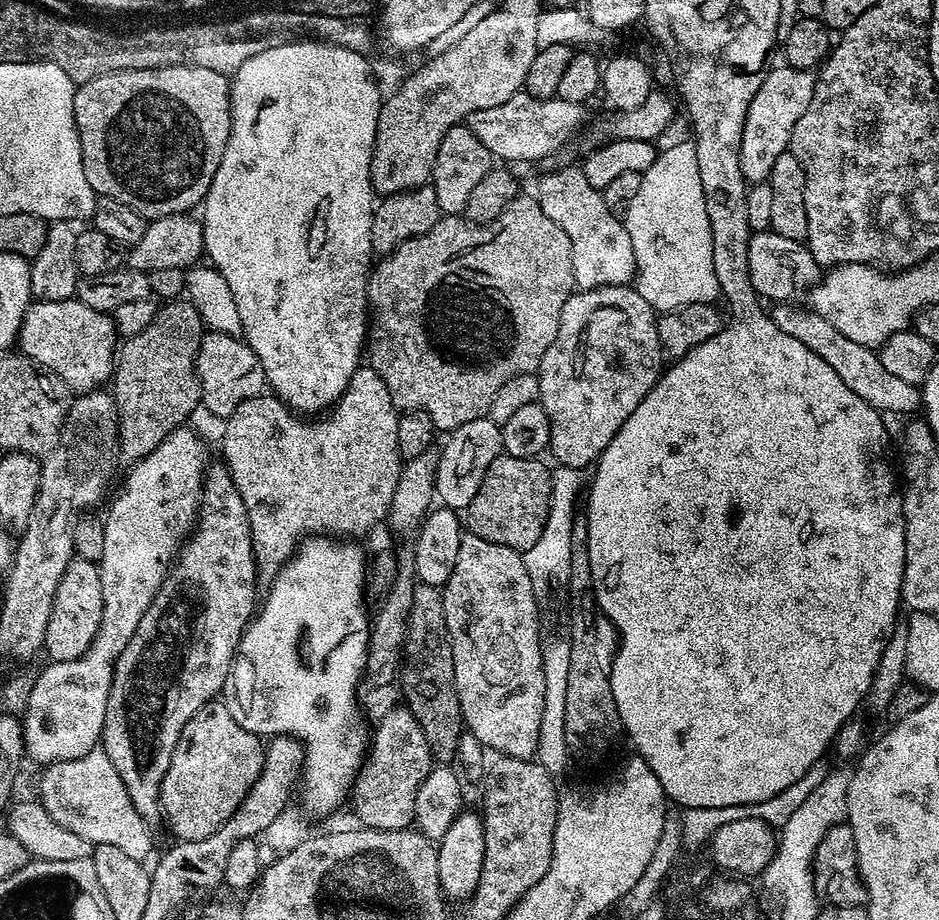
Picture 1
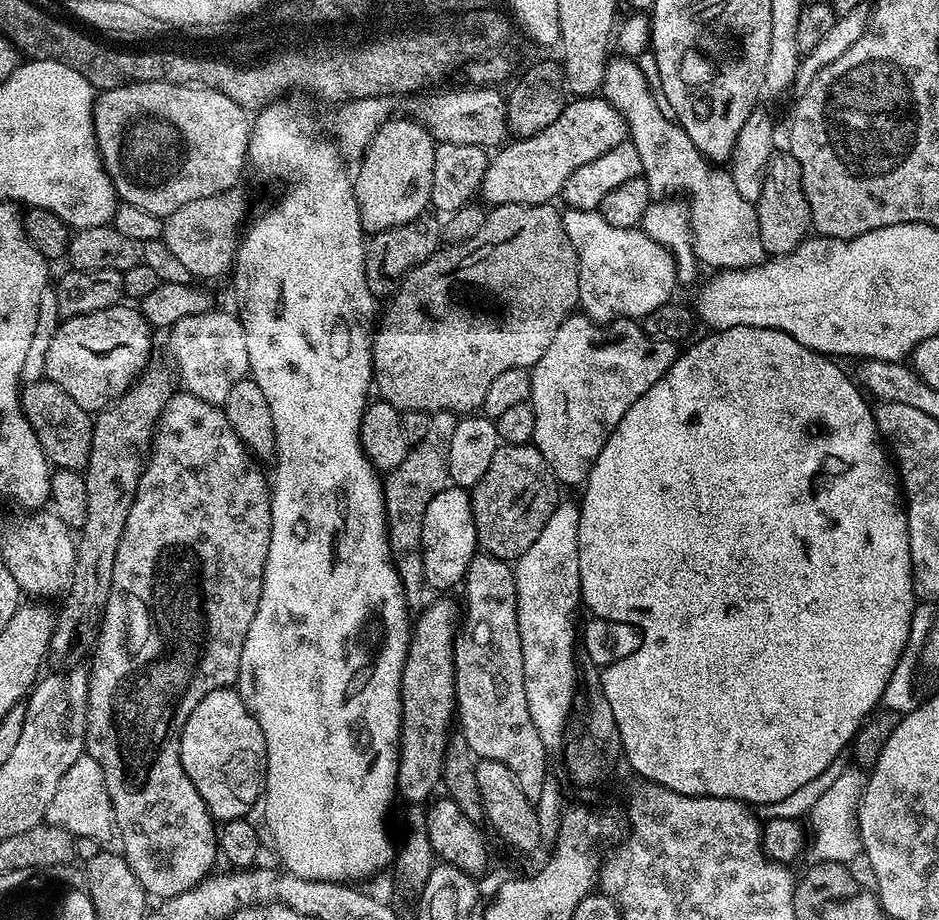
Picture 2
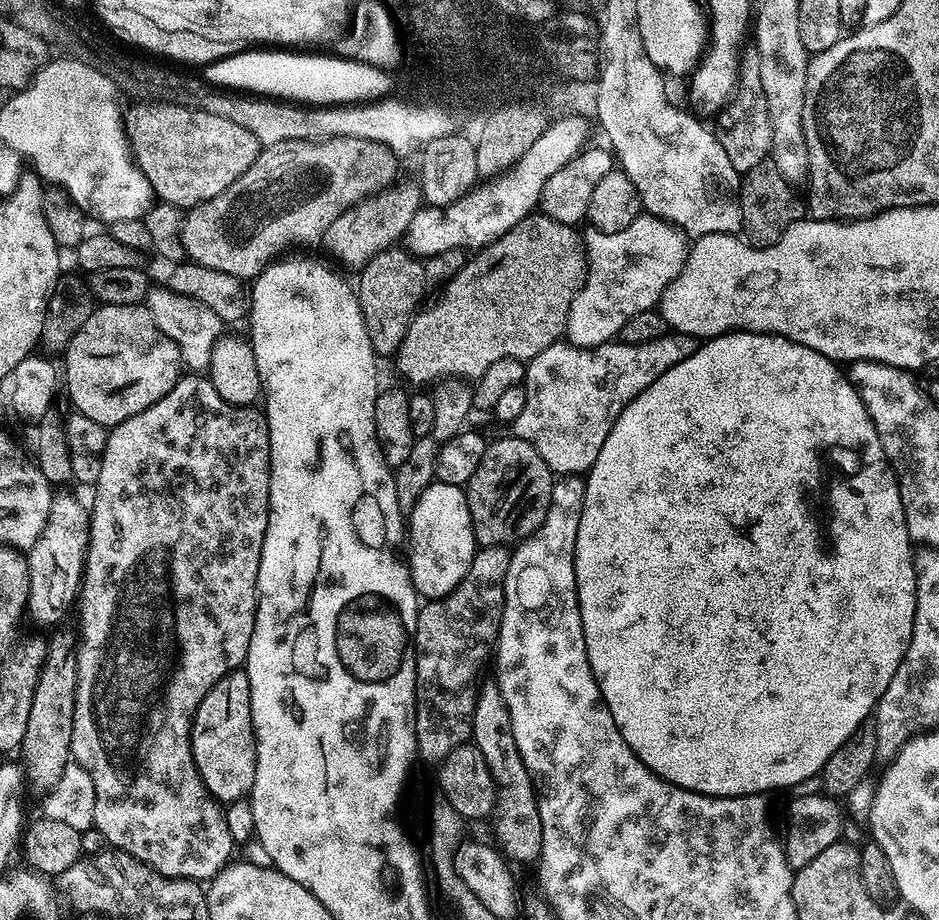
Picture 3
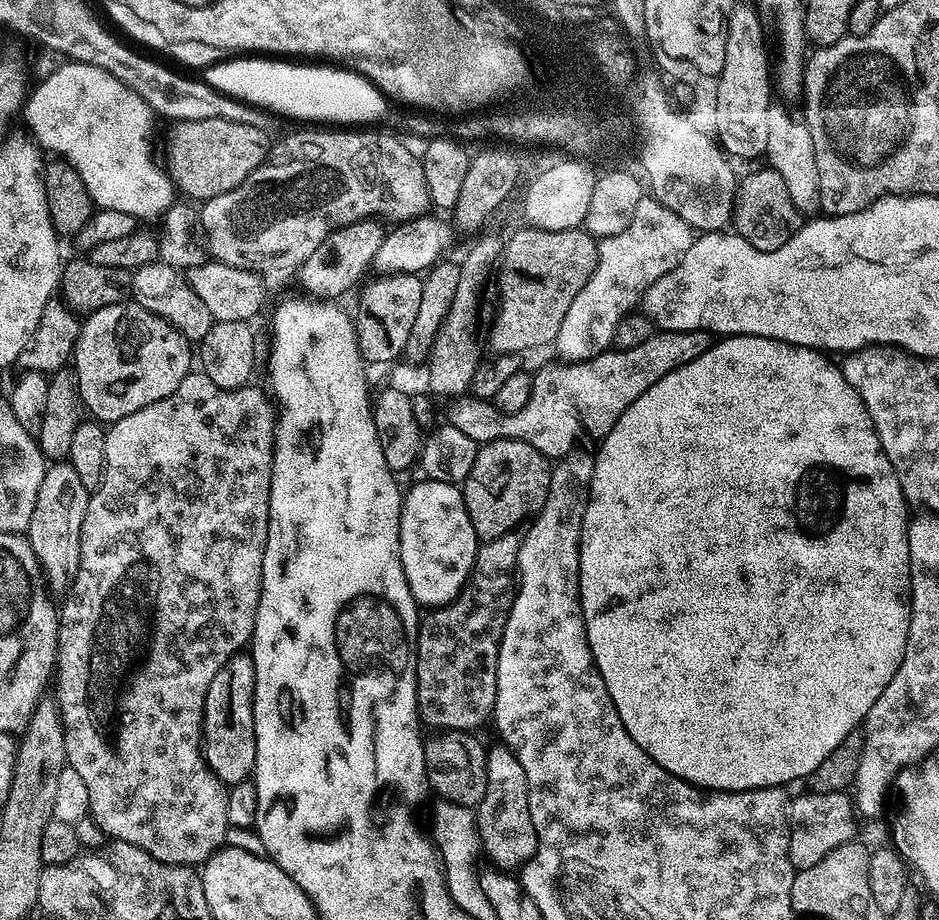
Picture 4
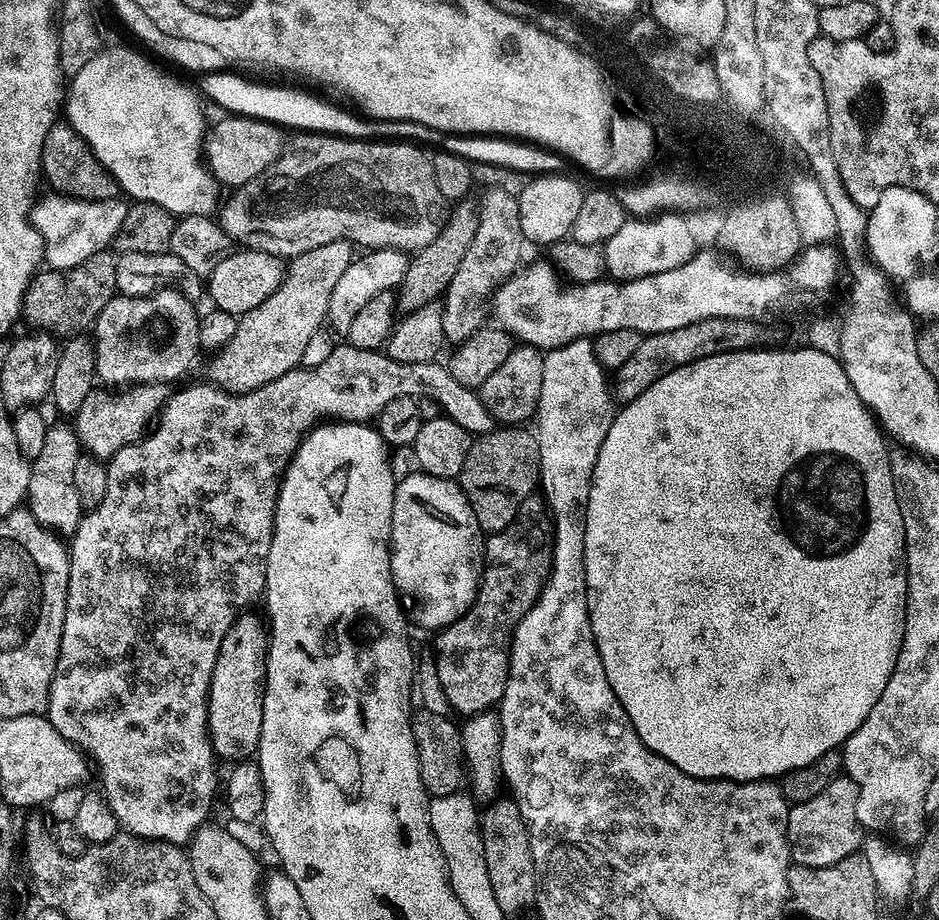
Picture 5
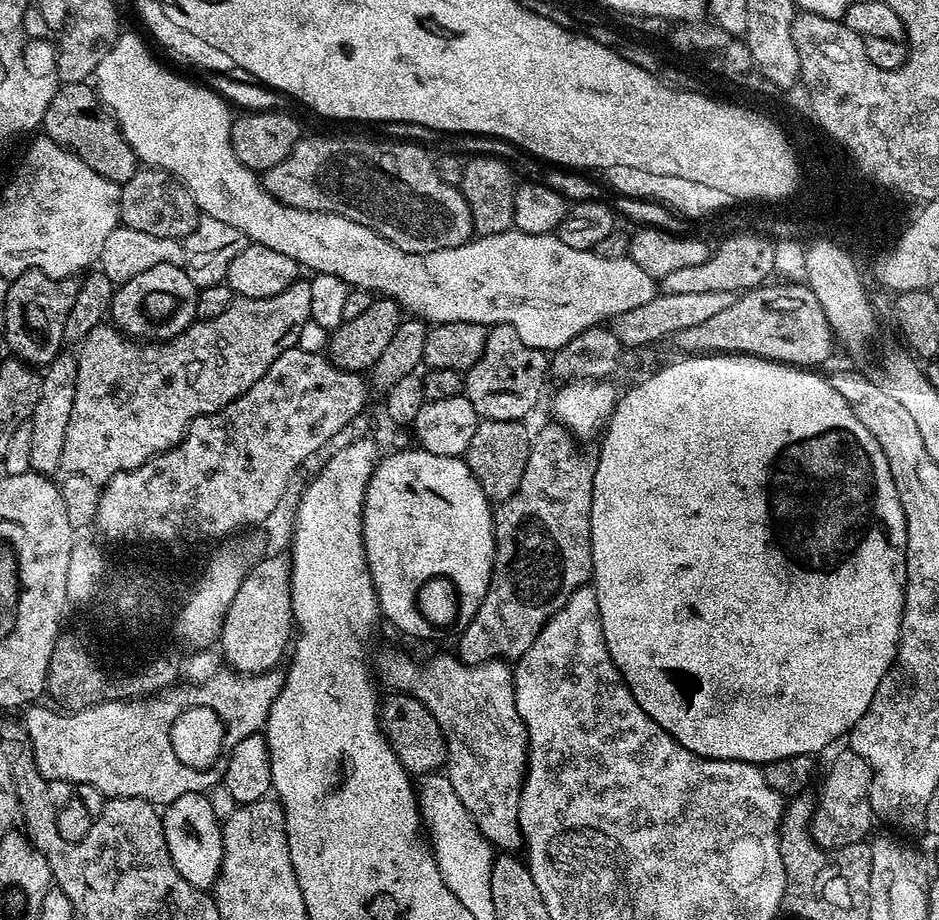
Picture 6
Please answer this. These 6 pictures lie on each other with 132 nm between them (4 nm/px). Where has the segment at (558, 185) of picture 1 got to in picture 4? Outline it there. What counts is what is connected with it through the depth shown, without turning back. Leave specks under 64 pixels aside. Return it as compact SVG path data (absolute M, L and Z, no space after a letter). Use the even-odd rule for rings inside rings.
M645 198L638 202L630 226L622 234L614 234L598 243L598 262L590 282L578 290L578 298L570 302L566 318L554 341L554 349L561 361L577 362L589 360L598 354L609 351L616 339L616 326L641 303L644 291L658 278L670 274L686 250L690 250L694 239L694 230L685 220L678 218L674 210L662 206L662 202Z

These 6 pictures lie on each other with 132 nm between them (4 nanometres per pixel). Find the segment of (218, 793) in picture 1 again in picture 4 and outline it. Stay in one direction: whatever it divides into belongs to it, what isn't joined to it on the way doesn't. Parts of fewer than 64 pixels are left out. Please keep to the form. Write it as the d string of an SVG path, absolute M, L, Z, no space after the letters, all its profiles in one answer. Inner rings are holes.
M251 655L231 656L214 674L204 703L204 734L202 747L210 770L225 786L249 779L256 770L256 735L254 734L254 690L256 675Z

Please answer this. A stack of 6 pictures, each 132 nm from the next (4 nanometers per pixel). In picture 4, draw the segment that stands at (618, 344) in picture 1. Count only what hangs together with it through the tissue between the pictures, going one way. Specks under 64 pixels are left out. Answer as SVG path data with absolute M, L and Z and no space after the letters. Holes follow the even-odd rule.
M653 331L642 346L634 350L616 348L598 354L589 360L577 362L555 362L540 368L532 376L530 402L517 412L501 412L492 400L479 400L477 396L465 394L457 396L448 408L447 423L453 424L466 438L478 446L495 440L517 440L534 446L543 456L563 458L577 447L576 435L585 424L596 438L610 434L614 422L658 378L666 378L670 370L694 362L698 354L706 354L714 342L710 332L666 332Z

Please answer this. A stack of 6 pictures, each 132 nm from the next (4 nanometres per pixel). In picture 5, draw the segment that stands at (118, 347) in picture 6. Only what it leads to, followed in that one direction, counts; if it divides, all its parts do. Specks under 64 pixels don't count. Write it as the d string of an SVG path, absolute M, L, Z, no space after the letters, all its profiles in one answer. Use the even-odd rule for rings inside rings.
M335 240L291 257L278 290L262 306L254 306L254 310L239 317L234 334L213 355L211 383L225 392L243 394L282 378L291 368L301 367L300 359L307 354L316 331L325 327L330 294L346 266L352 264L352 251L351 240ZM133 384L123 390L104 391L108 392L93 390L74 415L74 427L81 449L101 462L111 460L112 455L122 450L122 446L144 439L170 397L169 389L163 384Z

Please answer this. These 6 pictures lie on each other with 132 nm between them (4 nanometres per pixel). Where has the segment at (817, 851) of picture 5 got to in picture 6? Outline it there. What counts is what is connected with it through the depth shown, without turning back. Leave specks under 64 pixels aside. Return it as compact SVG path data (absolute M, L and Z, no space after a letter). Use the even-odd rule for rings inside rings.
M845 750L832 760L828 773L824 776L824 785L820 788L820 797L814 800L810 827L812 841L819 848L844 848L848 844L860 844L863 836L872 828L874 813L868 801L868 791L872 781L872 771L857 752Z

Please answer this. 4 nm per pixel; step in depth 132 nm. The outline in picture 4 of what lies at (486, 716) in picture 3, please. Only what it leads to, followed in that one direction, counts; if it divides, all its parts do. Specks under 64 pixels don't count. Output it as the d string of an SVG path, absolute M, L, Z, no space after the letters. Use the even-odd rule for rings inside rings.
M502 742L489 747L487 753L486 790L474 809L480 846L493 869L516 870L531 860L536 852L536 831L530 818L526 770L522 770L522 762L518 762L518 758L514 758L514 754Z

